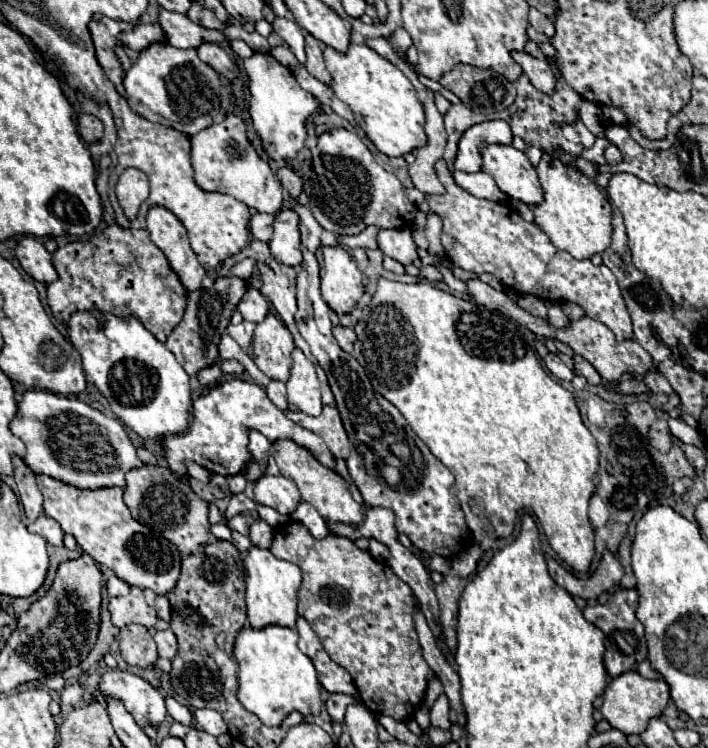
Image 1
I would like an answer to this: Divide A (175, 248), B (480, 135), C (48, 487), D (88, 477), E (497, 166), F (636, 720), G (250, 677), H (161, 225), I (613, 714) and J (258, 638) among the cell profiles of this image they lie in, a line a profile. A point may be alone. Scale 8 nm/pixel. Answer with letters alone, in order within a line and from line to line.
A H
B
C
D
E
F I
G J

